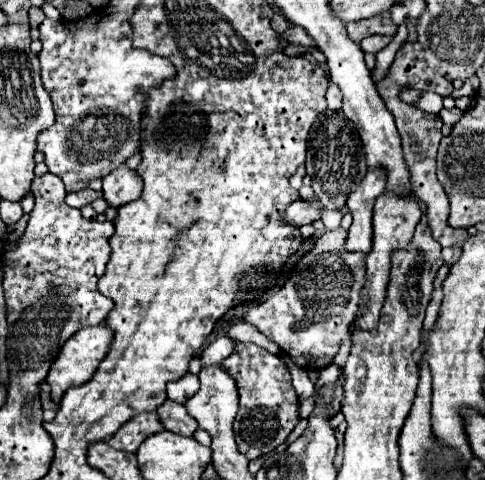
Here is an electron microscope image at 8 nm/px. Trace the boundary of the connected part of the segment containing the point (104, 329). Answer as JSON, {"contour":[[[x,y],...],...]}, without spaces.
{"contour":[[[100,324],[100,326],[84,328],[84,330],[76,332],[76,336],[72,336],[72,338],[64,344],[64,348],[60,350],[60,356],[54,360],[54,364],[52,364],[50,372],[48,372],[48,378],[46,378],[46,382],[48,382],[50,388],[52,388],[52,394],[50,394],[50,396],[52,396],[54,402],[60,402],[60,396],[62,396],[70,386],[82,386],[82,384],[86,384],[86,382],[94,376],[98,364],[104,360],[104,356],[106,356],[108,350],[110,350],[112,340],[114,340],[112,330],[110,330],[106,324]]]}

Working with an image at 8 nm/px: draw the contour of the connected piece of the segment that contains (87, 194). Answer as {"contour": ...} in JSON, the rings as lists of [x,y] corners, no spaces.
{"contour":[[[84,188],[84,190],[78,190],[78,192],[68,194],[66,196],[66,204],[72,206],[72,208],[82,208],[86,204],[92,204],[98,198],[102,198],[102,192],[94,192],[90,188]]]}

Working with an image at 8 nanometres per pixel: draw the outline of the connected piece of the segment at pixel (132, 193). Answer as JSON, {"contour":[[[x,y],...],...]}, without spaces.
{"contour":[[[122,164],[122,168],[112,170],[108,176],[102,178],[102,182],[104,200],[116,208],[136,200],[142,192],[142,176],[138,174],[138,170],[132,170],[126,164]]]}

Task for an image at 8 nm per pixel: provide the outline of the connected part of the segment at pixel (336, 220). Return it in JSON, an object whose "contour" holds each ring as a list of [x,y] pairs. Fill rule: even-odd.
{"contour":[[[337,210],[322,211],[321,220],[328,229],[334,229],[340,226],[342,218],[342,214]]]}

